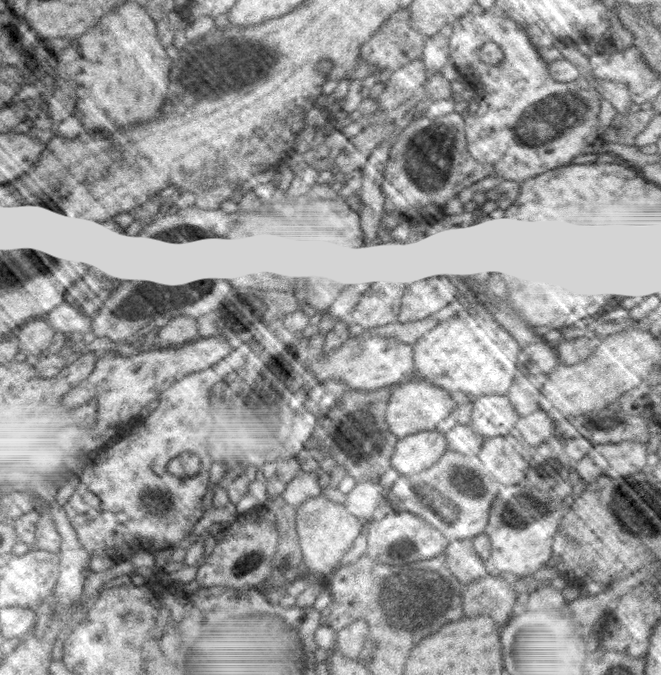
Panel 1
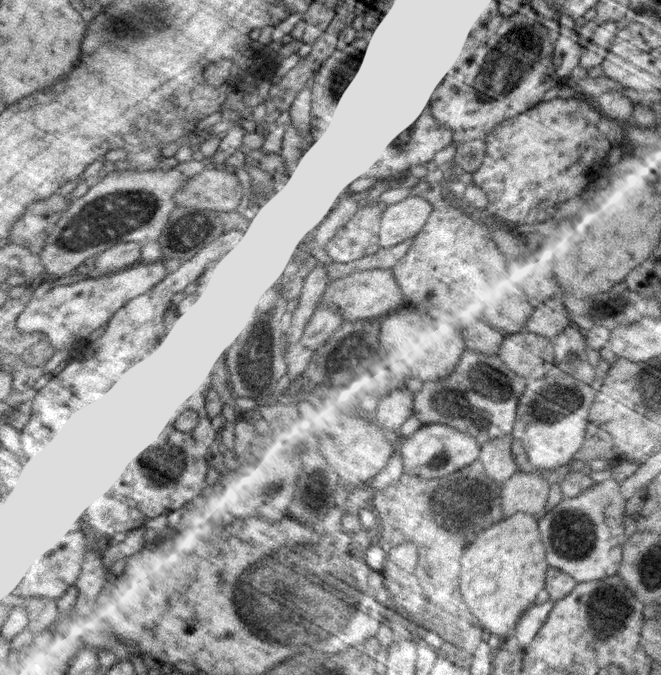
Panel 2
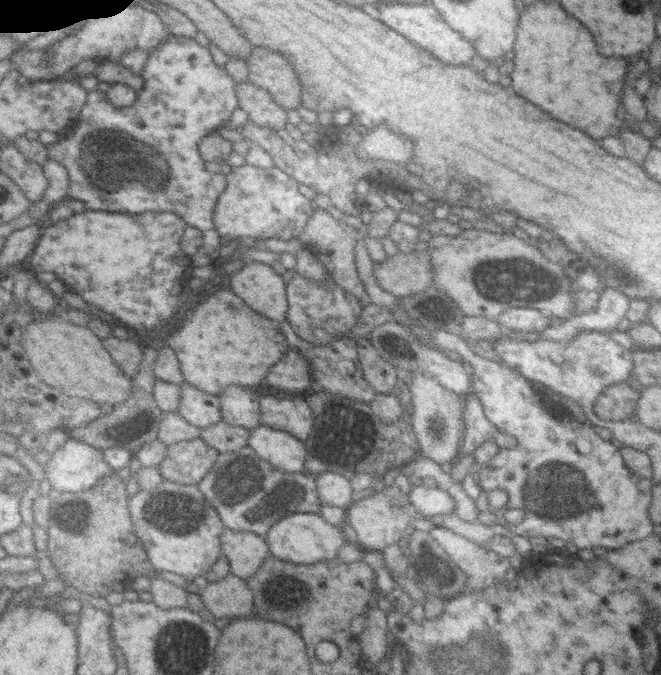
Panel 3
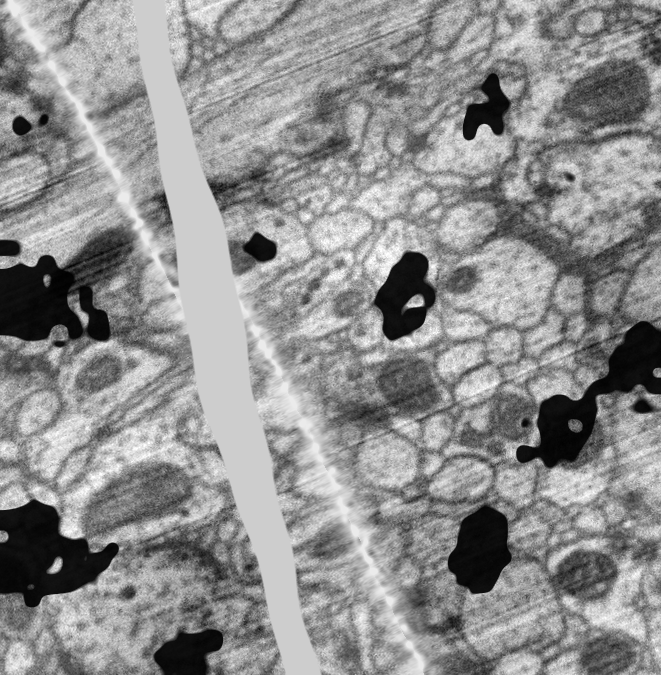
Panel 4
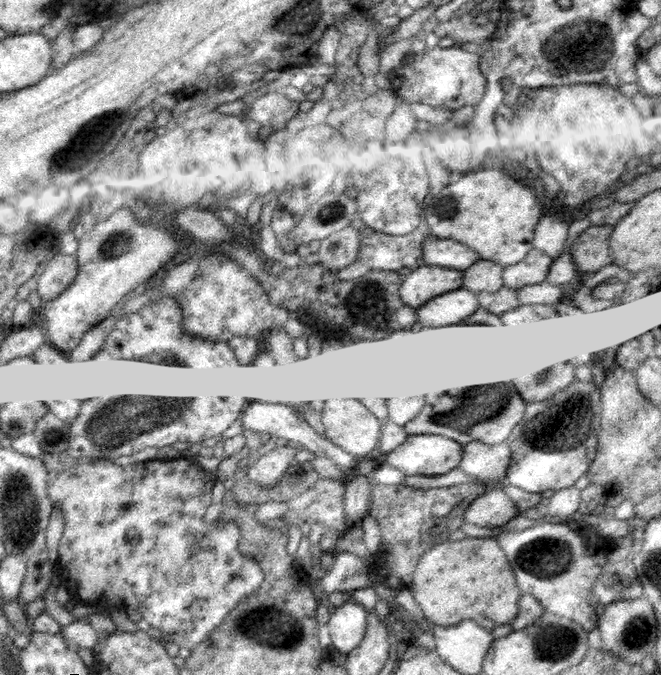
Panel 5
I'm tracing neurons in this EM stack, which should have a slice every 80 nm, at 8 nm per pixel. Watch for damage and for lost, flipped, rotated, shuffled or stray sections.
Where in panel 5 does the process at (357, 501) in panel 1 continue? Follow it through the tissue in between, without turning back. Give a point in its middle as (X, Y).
(402, 405)

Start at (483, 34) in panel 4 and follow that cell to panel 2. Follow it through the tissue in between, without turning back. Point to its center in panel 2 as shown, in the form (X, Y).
(323, 9)

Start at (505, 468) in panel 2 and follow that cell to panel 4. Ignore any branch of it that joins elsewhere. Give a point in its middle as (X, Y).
(516, 484)

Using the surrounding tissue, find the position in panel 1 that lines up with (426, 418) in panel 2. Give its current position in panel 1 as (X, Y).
(397, 505)

